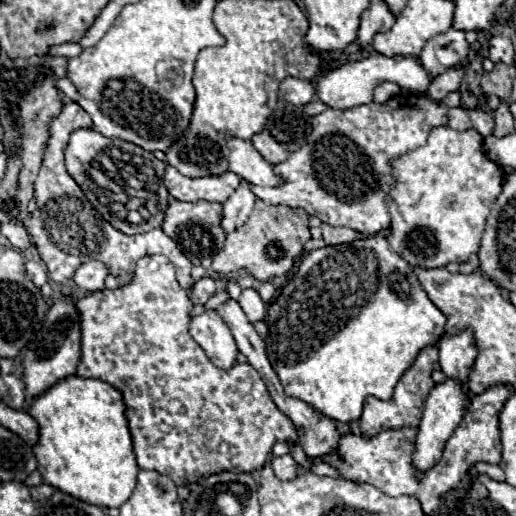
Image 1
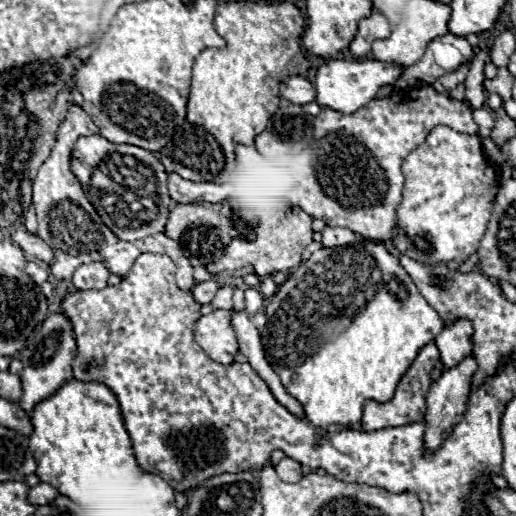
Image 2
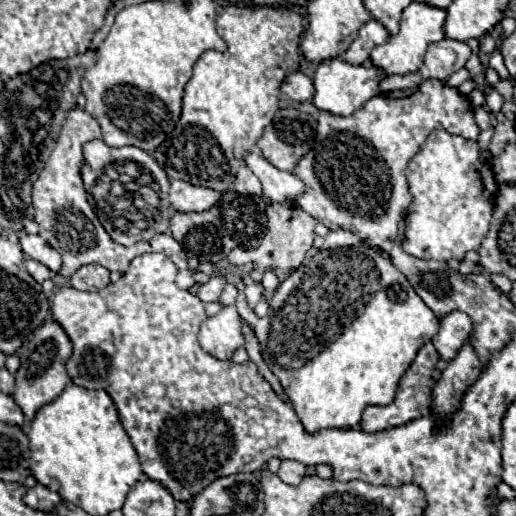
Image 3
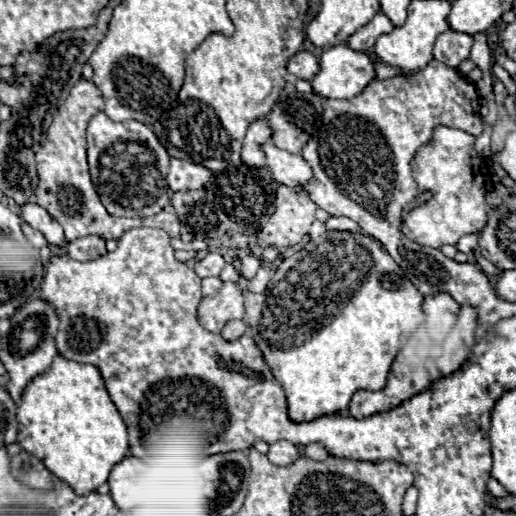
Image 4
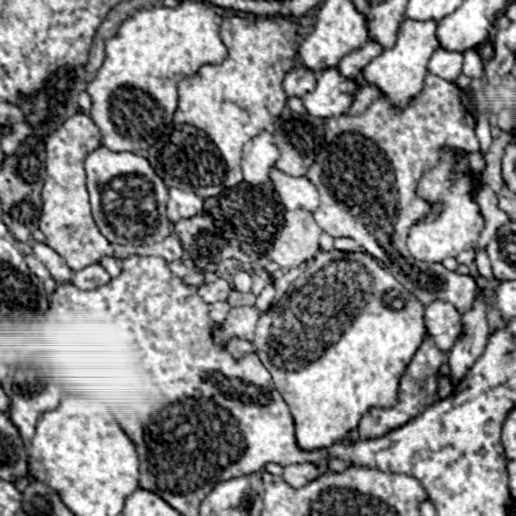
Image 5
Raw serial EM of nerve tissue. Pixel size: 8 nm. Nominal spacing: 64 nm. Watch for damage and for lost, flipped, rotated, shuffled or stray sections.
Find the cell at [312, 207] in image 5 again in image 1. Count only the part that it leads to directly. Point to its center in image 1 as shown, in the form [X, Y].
[245, 162]

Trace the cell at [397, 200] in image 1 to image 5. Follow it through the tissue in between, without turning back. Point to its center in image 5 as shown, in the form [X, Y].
[458, 229]

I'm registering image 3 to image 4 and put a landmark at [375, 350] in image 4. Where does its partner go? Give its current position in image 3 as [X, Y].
[383, 366]

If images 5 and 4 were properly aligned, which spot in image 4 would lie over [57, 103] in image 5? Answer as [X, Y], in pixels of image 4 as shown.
[62, 72]

